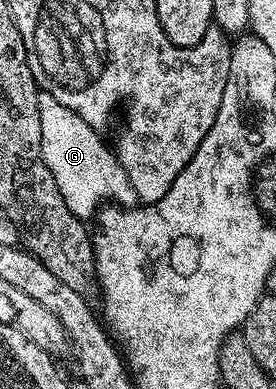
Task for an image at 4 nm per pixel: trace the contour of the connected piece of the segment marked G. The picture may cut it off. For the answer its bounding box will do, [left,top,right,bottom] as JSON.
[38,93,139,221]

